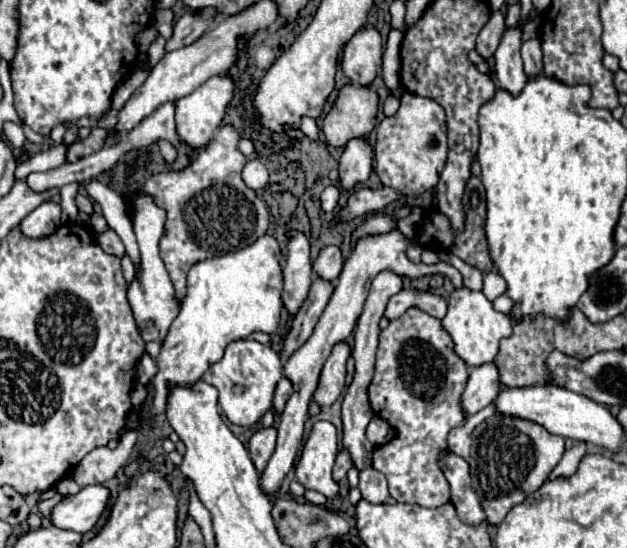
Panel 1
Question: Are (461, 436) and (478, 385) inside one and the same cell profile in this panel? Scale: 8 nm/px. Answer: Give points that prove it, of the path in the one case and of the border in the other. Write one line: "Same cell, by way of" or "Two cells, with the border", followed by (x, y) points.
Two cells, with the border (466, 417), (472, 416), (473, 414), (477, 414), (477, 412), (480, 412), (483, 408), (485, 408), (485, 406), (488, 406), (489, 404), (493, 403)

